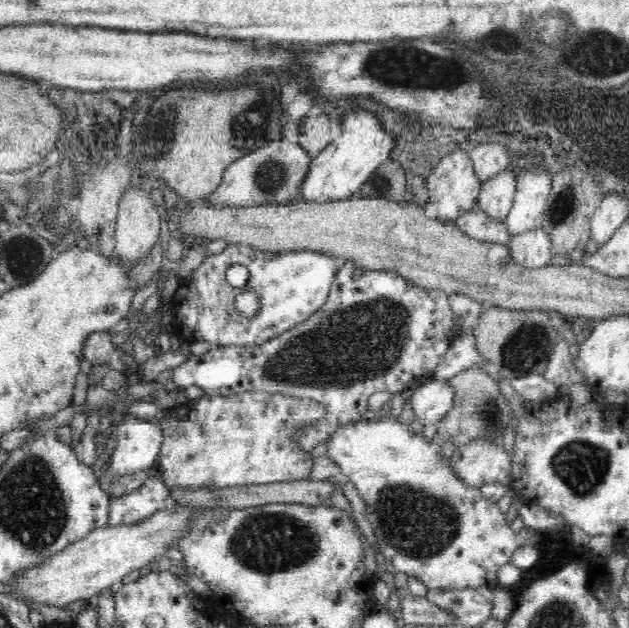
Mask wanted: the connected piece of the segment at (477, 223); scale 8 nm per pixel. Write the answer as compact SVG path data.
M478 202L453 222L460 230L480 241L507 245L512 237L507 222L498 222L497 218L492 218Z

